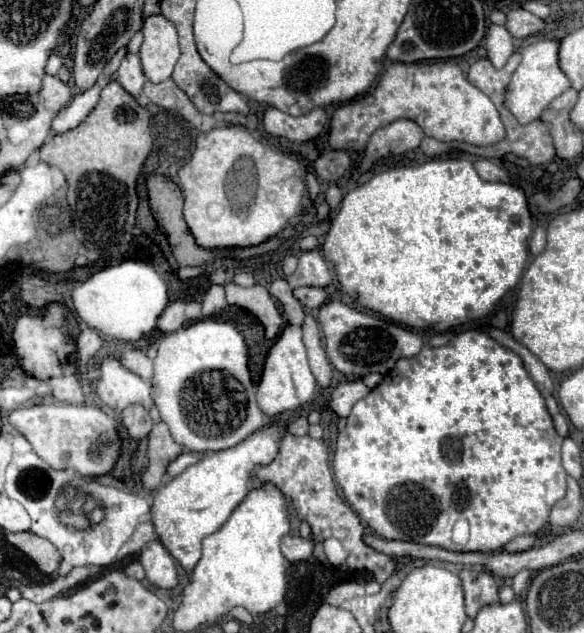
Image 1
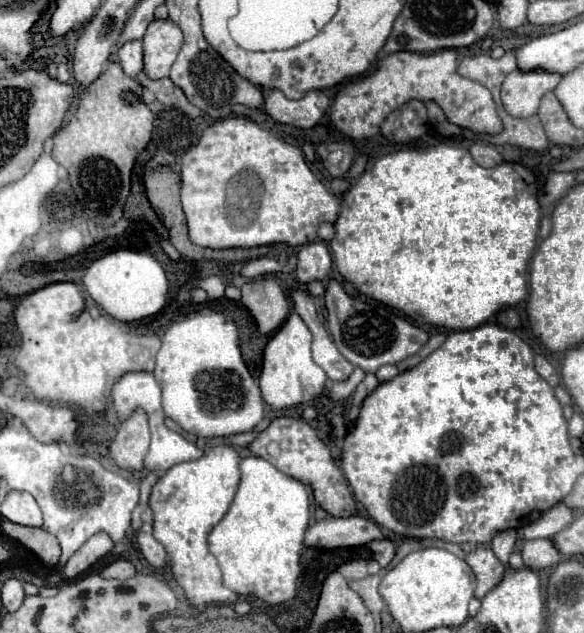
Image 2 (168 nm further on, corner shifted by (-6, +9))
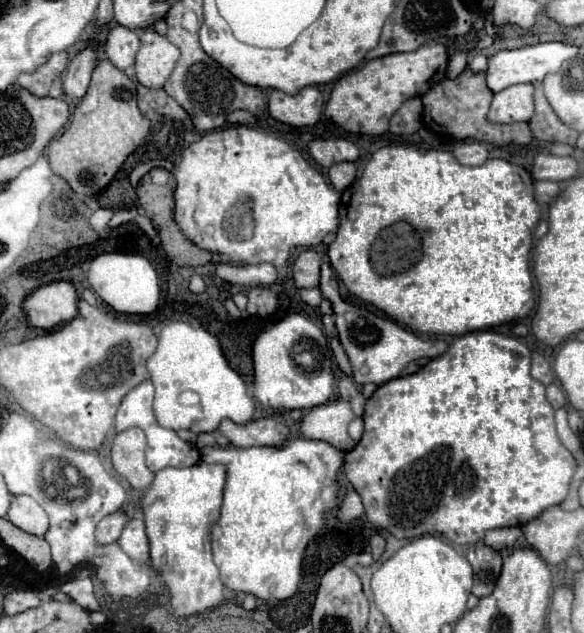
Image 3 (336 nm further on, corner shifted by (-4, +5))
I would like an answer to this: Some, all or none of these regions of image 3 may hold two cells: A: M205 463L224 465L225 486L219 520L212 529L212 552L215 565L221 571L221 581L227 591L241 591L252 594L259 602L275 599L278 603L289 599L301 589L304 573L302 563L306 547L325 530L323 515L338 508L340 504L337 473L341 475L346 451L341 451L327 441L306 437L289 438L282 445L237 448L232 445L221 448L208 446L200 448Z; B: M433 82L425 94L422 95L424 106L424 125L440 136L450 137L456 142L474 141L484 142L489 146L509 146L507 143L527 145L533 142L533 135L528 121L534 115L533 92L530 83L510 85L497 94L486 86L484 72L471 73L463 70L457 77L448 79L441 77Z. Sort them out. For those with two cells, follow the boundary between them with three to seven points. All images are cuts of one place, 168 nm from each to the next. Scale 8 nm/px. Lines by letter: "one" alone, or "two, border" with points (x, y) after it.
A: one
B: two, border (494, 94), (485, 115), (490, 122), (527, 122)

